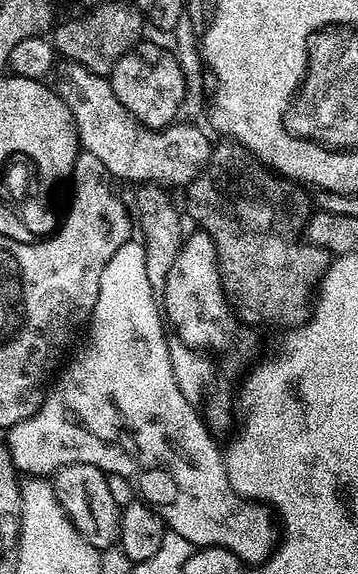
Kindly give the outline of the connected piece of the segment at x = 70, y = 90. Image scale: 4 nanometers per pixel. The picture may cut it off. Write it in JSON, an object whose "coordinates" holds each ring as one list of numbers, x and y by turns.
{"coordinates":[[60,60,53,70,53,88,73,115,82,152,97,155,112,178,186,187,206,167,213,141,197,126,172,123,160,131,139,124,125,103,117,99,110,80,81,67,81,63]]}

